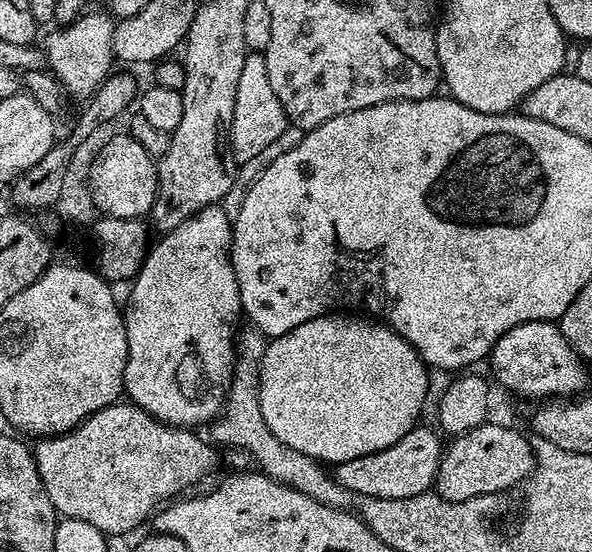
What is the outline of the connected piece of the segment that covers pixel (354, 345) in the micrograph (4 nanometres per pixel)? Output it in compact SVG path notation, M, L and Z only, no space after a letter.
M332 312L322 318L314 318L305 324L297 324L280 338L272 338L267 343L265 356L259 362L259 407L261 416L265 416L265 424L269 424L269 432L281 440L281 444L289 444L289 448L297 448L305 456L322 464L338 464L345 460L357 460L357 456L369 456L373 452L381 452L389 448L389 444L397 444L405 432L409 432L420 421L420 414L427 396L429 386L429 370L421 361L418 352L405 341L396 330L367 316L352 316L347 312Z

